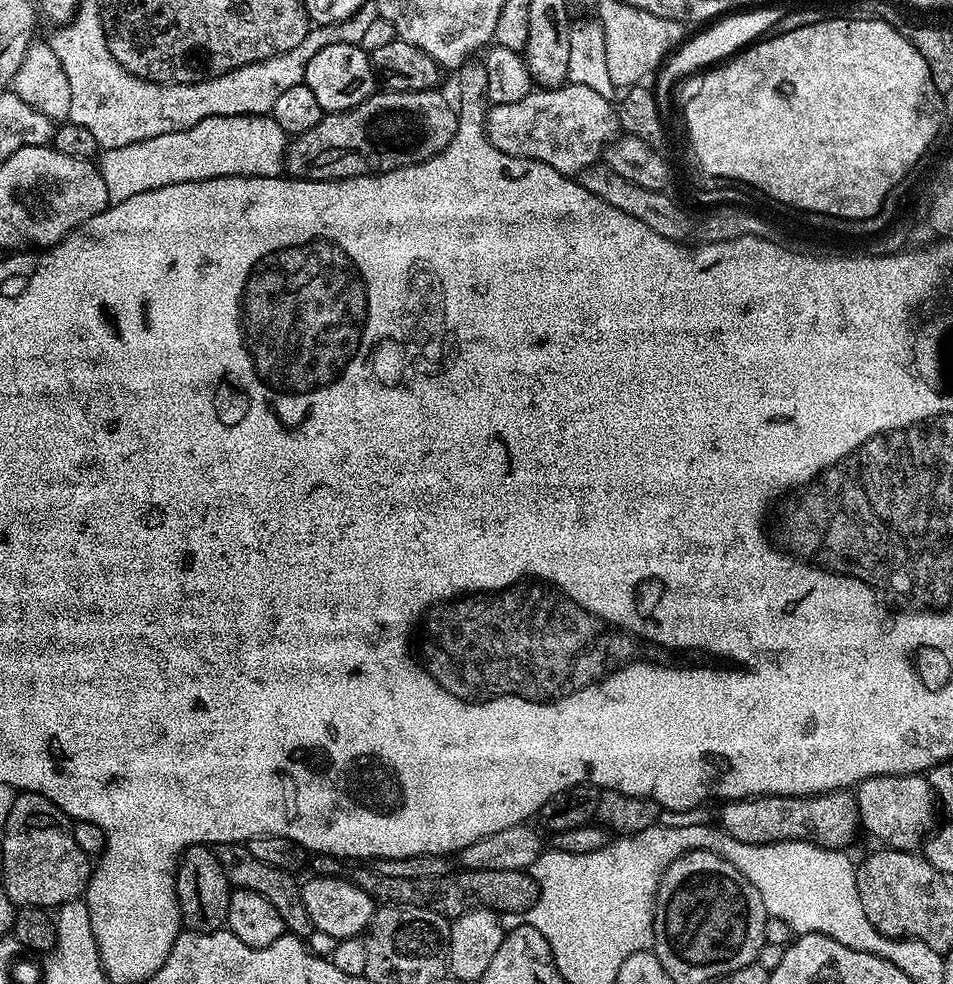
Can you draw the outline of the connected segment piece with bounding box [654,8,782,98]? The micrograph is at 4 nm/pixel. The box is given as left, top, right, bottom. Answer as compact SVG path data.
M756 8L753 12L748 11L740 10L735 14L725 15L700 30L705 30L705 32L698 33L693 40L692 37L685 39L684 43L664 61L655 77L657 80L656 84L654 83L654 91L657 97L664 98L664 95L675 86L676 80L682 79L683 76L688 76L691 72L699 73L701 70L711 69L735 56L737 52L749 47L753 42L759 41L765 34L771 33L777 27L775 24L779 25L782 20L781 10L779 12L776 8Z

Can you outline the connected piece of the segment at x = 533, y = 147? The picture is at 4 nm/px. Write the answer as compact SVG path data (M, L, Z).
M565 83L558 88L534 90L522 102L494 104L487 109L486 127L490 142L498 150L518 158L530 158L554 166L563 176L575 177L582 170L597 163L605 155L606 149L617 139L621 131L620 119L616 117L617 105L612 100L602 98L602 94L590 90L590 86Z

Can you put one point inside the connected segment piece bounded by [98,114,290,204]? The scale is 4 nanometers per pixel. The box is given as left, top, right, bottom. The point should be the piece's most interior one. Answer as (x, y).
(221, 146)

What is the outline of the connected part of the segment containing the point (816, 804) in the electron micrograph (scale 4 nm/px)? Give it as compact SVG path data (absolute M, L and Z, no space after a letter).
M836 788L832 792L819 792L816 796L748 796L744 800L730 800L720 812L719 827L730 838L747 844L773 844L783 840L808 840L819 848L847 849L847 844L861 831L860 815L855 791Z

